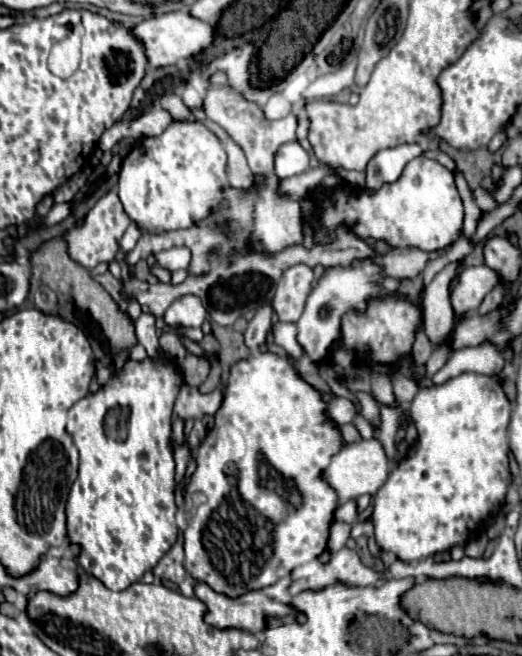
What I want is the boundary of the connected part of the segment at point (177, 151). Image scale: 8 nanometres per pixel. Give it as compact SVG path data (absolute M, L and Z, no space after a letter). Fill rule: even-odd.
M174 121L160 137L144 137L130 151L130 155L122 163L120 171L120 201L142 229L150 233L162 233L172 229L188 229L196 221L202 221L214 205L220 201L220 189L228 185L226 179L226 151L220 139L210 133L202 123L186 123Z

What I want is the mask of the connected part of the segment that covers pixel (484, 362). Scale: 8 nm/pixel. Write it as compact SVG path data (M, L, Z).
M484 343L480 347L464 347L452 353L448 363L432 377L432 383L440 385L466 371L480 375L498 375L502 367L504 367L504 357L494 345Z

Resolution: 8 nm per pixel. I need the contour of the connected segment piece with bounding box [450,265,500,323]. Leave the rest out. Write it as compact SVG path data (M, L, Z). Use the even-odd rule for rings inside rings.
M488 265L462 269L450 293L450 301L454 307L454 321L458 323L466 313L478 309L480 301L494 289L498 281L500 275Z

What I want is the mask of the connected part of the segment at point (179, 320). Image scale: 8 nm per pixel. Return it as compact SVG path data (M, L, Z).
M196 295L178 297L164 313L164 321L168 325L182 325L182 327L200 327L206 319L206 309Z

